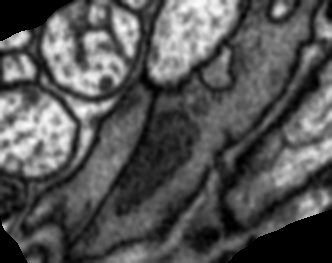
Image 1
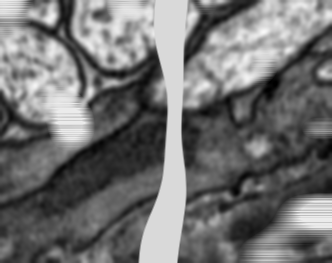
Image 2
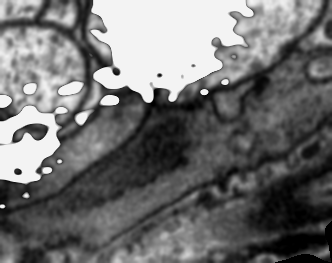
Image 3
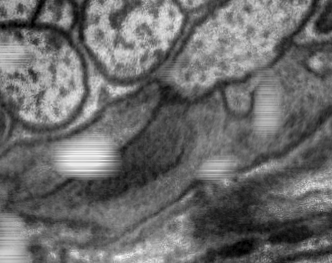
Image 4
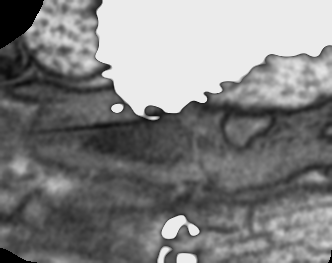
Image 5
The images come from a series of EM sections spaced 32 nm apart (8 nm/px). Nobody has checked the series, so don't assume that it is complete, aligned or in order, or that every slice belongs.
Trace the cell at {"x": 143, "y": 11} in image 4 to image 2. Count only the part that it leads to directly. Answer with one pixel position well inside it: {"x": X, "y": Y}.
{"x": 120, "y": 19}

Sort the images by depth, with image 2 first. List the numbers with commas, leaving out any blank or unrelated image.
2, 3, 4, 1, 5

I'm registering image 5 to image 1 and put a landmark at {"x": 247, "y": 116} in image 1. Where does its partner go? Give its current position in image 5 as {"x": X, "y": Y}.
{"x": 234, "y": 183}

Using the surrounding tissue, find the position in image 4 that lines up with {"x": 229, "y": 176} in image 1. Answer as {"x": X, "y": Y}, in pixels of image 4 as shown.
{"x": 202, "y": 199}

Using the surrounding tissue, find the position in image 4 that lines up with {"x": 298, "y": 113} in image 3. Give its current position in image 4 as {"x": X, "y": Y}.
{"x": 304, "y": 110}

